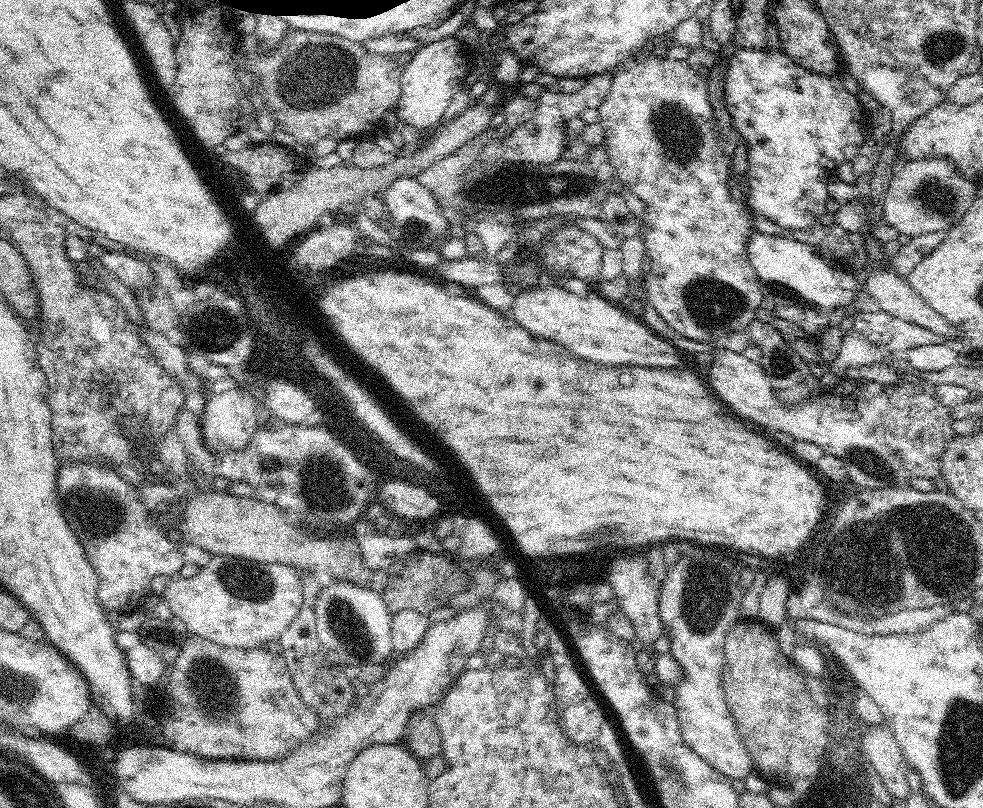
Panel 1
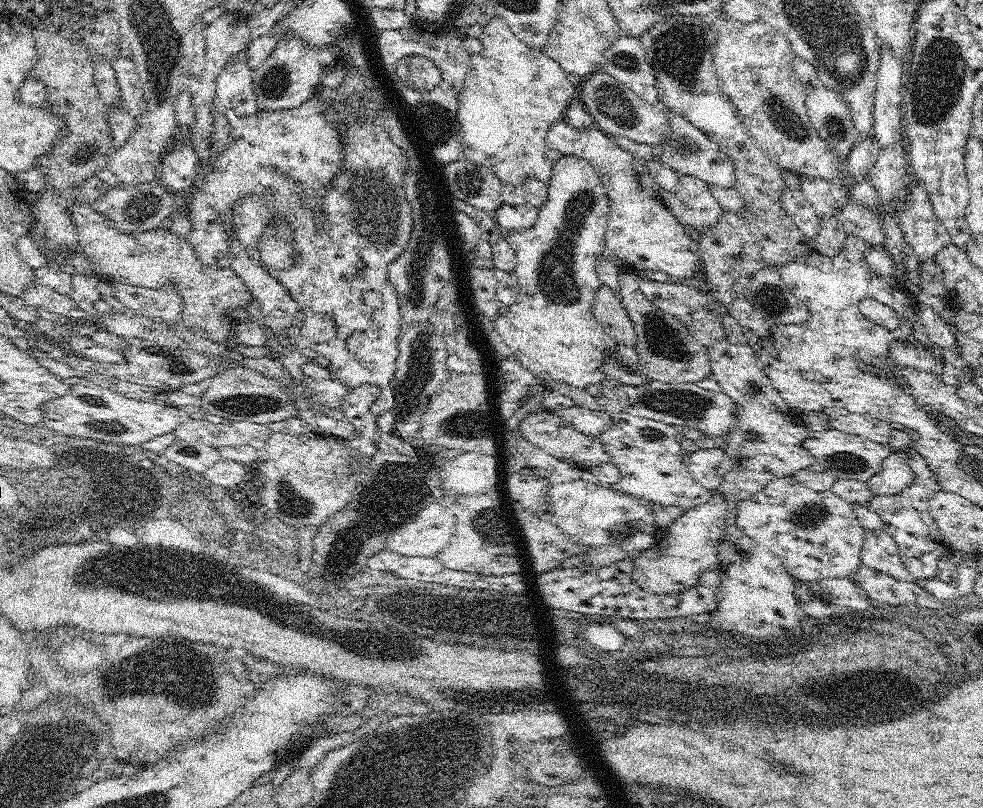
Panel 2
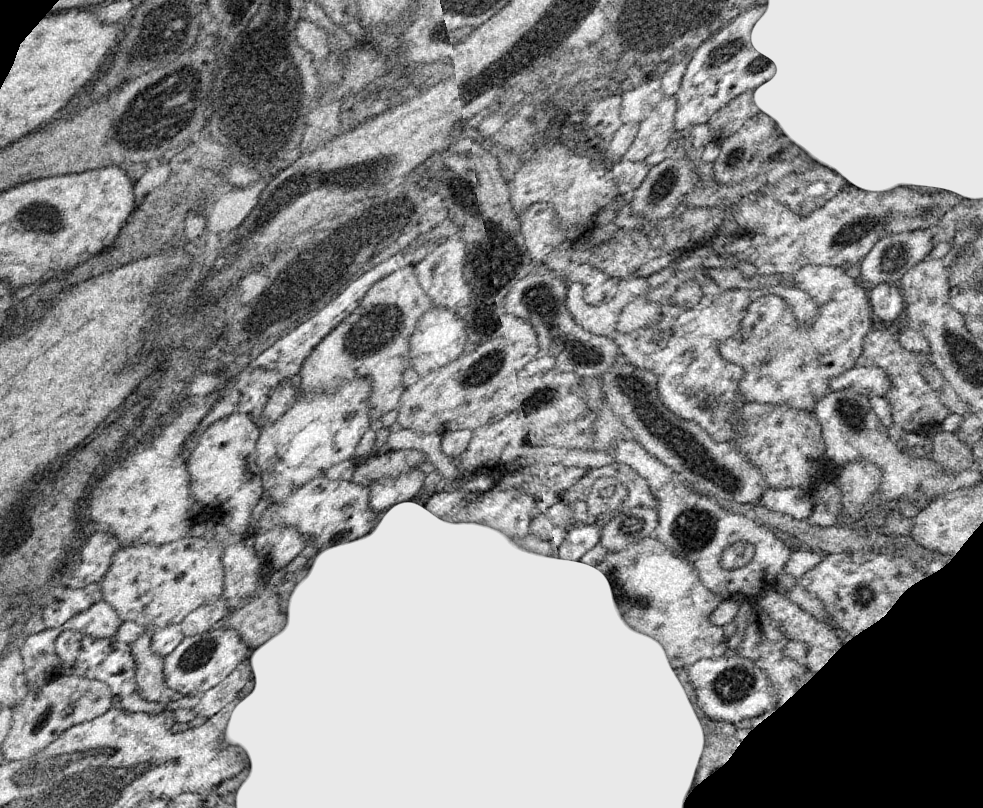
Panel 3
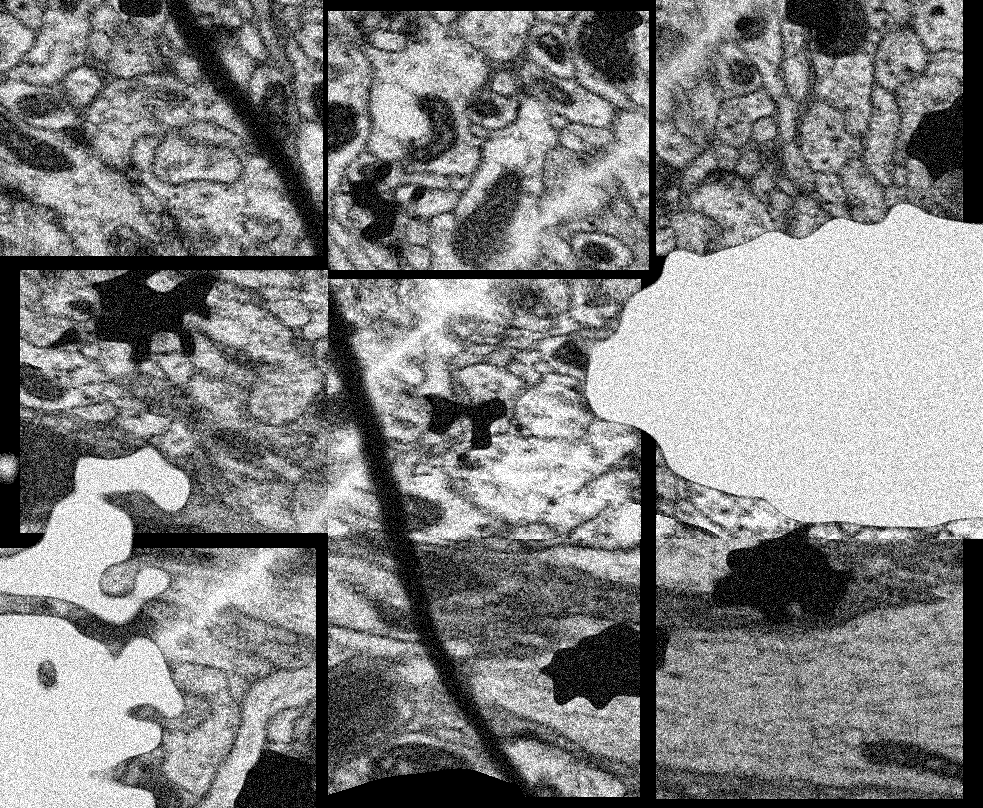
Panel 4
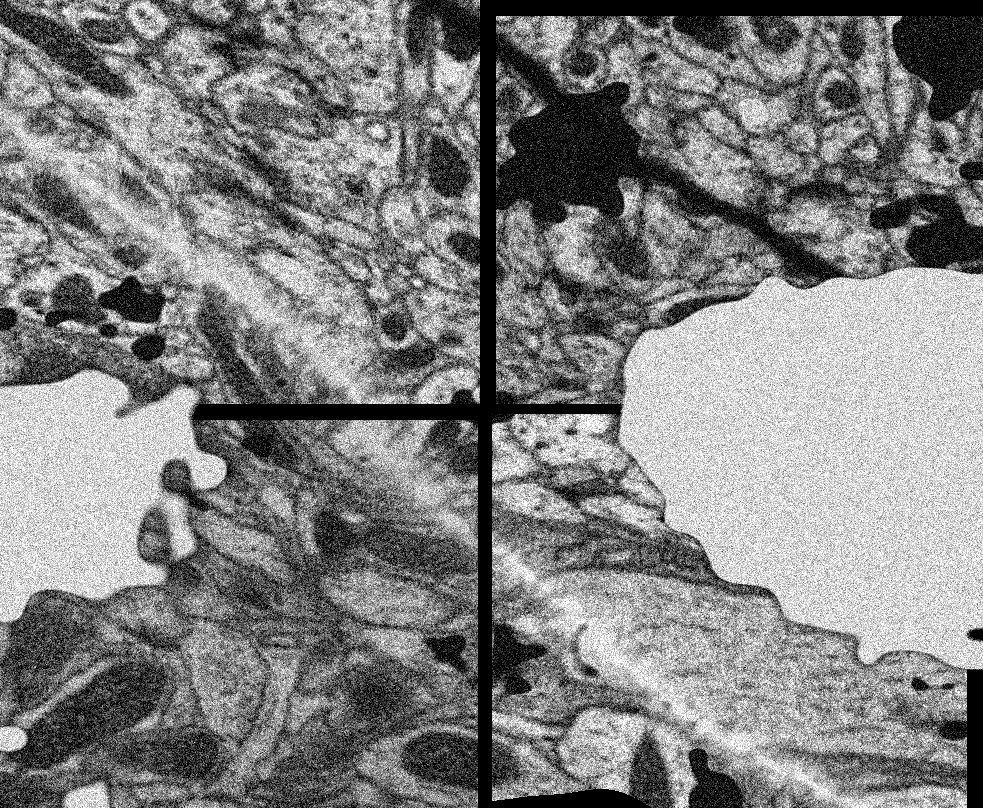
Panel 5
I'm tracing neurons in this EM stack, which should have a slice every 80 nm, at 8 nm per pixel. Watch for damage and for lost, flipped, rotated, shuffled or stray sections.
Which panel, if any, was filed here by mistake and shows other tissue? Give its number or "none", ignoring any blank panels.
1

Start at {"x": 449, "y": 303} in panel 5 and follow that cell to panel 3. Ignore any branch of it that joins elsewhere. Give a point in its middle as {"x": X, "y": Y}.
{"x": 497, "y": 377}

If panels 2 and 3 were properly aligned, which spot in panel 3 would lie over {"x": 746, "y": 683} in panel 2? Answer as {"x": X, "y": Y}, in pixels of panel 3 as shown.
{"x": 97, "y": 437}

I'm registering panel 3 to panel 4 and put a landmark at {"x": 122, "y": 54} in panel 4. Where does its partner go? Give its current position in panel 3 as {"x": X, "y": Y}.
{"x": 884, "y": 347}

